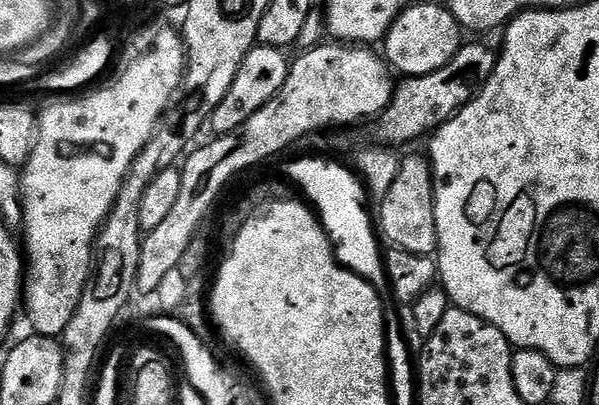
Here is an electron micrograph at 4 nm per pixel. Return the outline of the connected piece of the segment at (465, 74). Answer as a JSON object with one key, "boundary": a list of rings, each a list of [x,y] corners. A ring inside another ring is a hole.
{"boundary":[[[465,42],[455,54],[455,58],[447,62],[447,66],[426,76],[402,79],[394,87],[391,102],[381,111],[381,115],[376,117],[372,125],[373,132],[377,135],[376,143],[381,146],[398,146],[397,144],[417,140],[420,136],[425,138],[436,132],[457,111],[477,97],[487,78],[491,78],[497,65],[497,57],[498,53],[494,49],[492,52],[485,44]]]}

